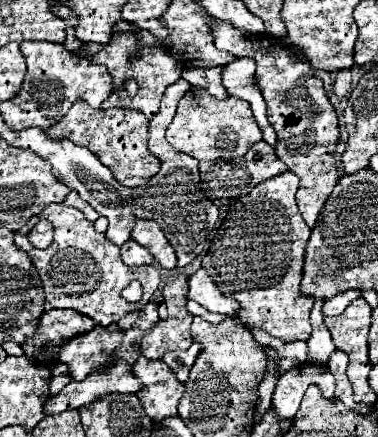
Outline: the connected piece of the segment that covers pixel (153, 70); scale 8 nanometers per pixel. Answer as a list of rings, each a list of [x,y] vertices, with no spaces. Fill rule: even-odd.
[[[116,33],[112,35],[110,43],[96,55],[88,57],[90,61],[94,63],[100,63],[100,65],[106,65],[108,71],[114,75],[114,95],[110,95],[104,103],[102,103],[102,109],[104,107],[130,107],[130,109],[136,109],[136,111],[142,111],[146,115],[146,119],[152,119],[154,113],[158,111],[160,107],[160,99],[164,95],[164,89],[174,83],[180,73],[182,73],[182,67],[178,65],[178,61],[174,61],[162,47],[154,45],[154,47],[146,47],[142,49],[142,55],[138,55],[138,59],[130,59],[130,55],[134,55],[134,51],[138,51],[138,45],[136,45],[136,35],[132,33]],[[126,79],[136,79],[140,89],[134,97],[128,97],[126,91],[122,91],[122,83]]]

